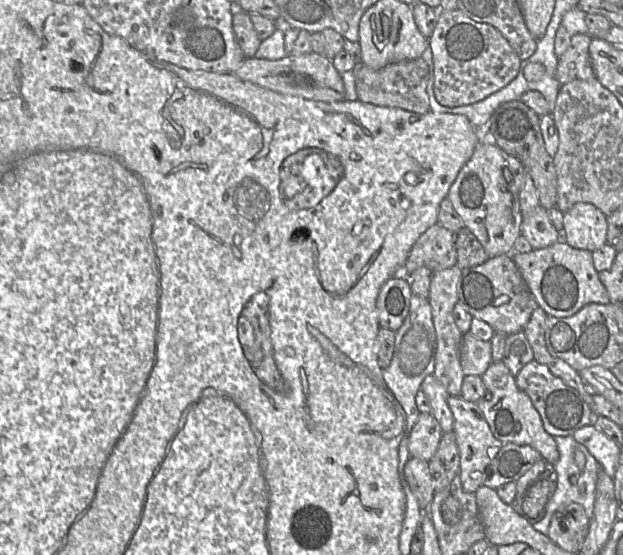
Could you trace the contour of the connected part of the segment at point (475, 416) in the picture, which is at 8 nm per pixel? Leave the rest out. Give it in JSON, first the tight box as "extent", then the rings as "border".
{"extent":[447,396,503,493],"border":[[[449,396],[447,403],[454,419],[453,432],[460,455],[459,478],[462,489],[475,493],[483,486],[486,469],[497,456],[503,443],[493,435],[477,403],[468,402],[458,396]]]}

